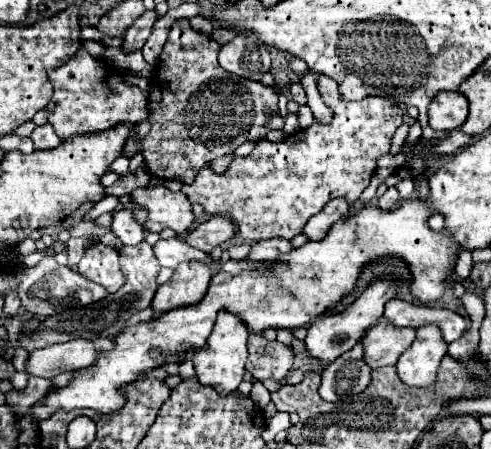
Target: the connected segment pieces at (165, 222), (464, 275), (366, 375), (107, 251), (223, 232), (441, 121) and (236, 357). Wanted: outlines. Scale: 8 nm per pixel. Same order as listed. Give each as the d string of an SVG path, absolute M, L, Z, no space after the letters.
M164 186L138 188L132 192L132 202L148 208L150 216L146 228L150 232L172 228L180 236L188 232L196 220L188 196L184 192L172 192Z
M461 248L459 252L459 258L455 266L455 271L463 281L466 281L468 278L472 265L473 260L471 252L464 248Z
M358 342L324 368L320 396L332 402L342 394L360 394L370 384L370 372L372 368L364 362L364 346Z
M96 242L86 248L78 270L92 282L104 286L108 292L116 292L124 284L124 276L120 272L119 252L104 246L102 242Z
M214 216L202 224L198 224L194 230L190 230L186 236L184 236L184 242L198 248L198 250L204 250L204 252L212 252L214 246L218 244L224 244L226 240L230 240L234 236L234 228L232 228L232 222L230 220L224 220L220 216Z
M448 90L438 92L428 108L430 126L434 130L460 128L466 116L468 116L468 98L464 98L460 92L448 92Z
M220 310L206 346L196 348L190 356L194 362L194 368L196 368L198 380L206 386L214 386L220 394L230 394L230 392L238 390L238 386L244 378L244 364L246 364L246 356L248 356L246 340L248 340L246 324L242 324L242 320L238 316L234 316L232 312Z

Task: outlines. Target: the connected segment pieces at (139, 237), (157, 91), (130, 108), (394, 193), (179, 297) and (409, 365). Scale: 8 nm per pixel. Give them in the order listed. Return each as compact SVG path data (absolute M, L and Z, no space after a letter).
M124 208L124 210L118 210L112 218L112 224L110 224L110 230L122 240L122 244L126 246L136 246L138 242L144 240L144 228L138 226L138 222L132 218L132 214Z
M176 20L176 22L172 24L170 32L168 32L168 40L166 40L166 44L164 44L164 48L162 48L160 60L158 60L158 64L156 64L156 68L154 68L154 74L152 74L152 78L150 78L150 80L152 80L152 92L150 92L150 122L152 122L152 130L150 130L150 134L138 144L136 138L134 138L134 134L136 134L136 128L134 128L132 136L128 138L126 148L124 148L124 152L122 152L124 156L132 158L132 154L140 148L140 150L144 152L146 170L148 170L152 176L160 178L160 180L180 180L180 182L184 182L184 184L190 184L190 182L194 180L196 172L198 172L208 160L214 160L214 158L224 156L224 154L228 154L228 152L234 152L234 148L238 148L238 146L244 144L244 142L256 142L256 140L260 140L260 138L266 138L266 134L268 134L270 130L284 128L284 118L282 118L280 112L278 112L278 94L276 94L276 90L270 88L270 86L264 86L262 82L244 80L244 78L240 78L240 76L232 76L230 72L224 72L224 68L220 68L220 64L218 64L218 60L216 60L218 50L220 50L220 44L214 42L208 34L202 34L202 32L192 30L190 24L188 24L188 20Z
M80 48L66 64L48 72L54 86L54 96L48 102L48 122L56 128L60 140L72 134L88 134L108 130L122 122L138 124L148 116L148 94L136 84L128 84L124 74L102 58L90 56Z
M390 186L390 188L386 190L386 194L378 200L378 206L380 206L382 210L392 210L392 208L398 206L398 202L400 202L398 190L396 190L396 186Z
M180 264L180 268L174 270L174 276L154 294L154 316L158 318L174 308L198 304L208 290L210 278L212 272L208 272L204 264Z
M424 324L416 332L414 344L400 356L396 368L404 384L416 388L430 388L436 382L438 366L446 356L448 344L442 340L436 324Z

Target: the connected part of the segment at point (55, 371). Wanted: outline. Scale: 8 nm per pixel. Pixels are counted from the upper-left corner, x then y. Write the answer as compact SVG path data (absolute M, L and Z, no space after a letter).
M114 338L94 340L68 340L64 344L52 344L48 348L28 354L26 372L32 376L54 378L66 370L88 368L96 362L98 354L116 348Z

